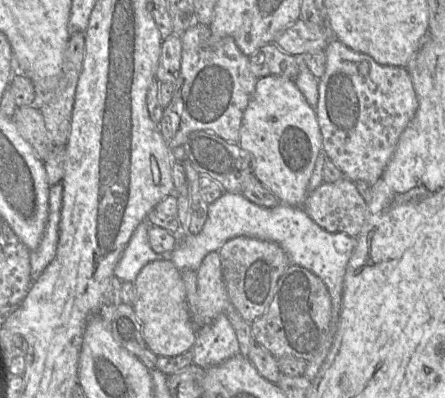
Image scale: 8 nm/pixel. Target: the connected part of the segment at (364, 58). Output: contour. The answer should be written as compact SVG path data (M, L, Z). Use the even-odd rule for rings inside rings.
M336 38L329 39L325 54L326 70L318 79L318 104L315 108L322 135L322 153L351 181L363 180L373 185L383 174L401 133L418 108L411 76L405 67L380 65L370 56L349 49Z

